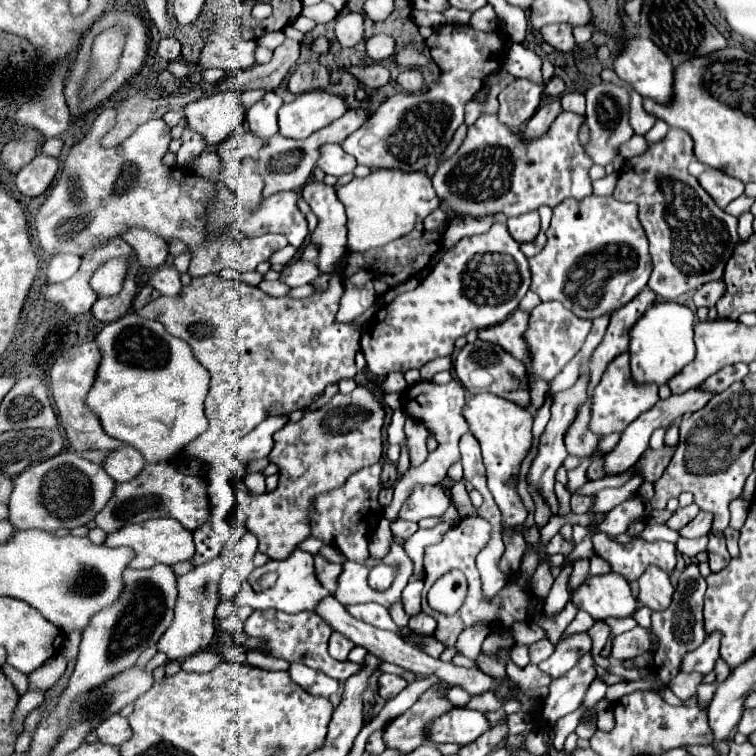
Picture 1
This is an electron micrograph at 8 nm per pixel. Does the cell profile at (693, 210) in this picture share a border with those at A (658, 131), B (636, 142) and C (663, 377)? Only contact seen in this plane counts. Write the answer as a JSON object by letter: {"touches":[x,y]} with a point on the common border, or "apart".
{"A":{"touches":[661,138]},"B":{"touches":[637,155]},"C":{"touches":[667,300]}}

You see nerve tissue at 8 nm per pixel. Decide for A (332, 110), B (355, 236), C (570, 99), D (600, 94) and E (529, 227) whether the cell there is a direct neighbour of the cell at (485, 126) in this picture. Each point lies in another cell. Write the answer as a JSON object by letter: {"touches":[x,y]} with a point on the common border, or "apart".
{"A":"apart","B":{"touches":[436,193]},"C":{"touches":[573,112]},"D":{"touches":[588,154]},"E":{"touches":[522,213]}}

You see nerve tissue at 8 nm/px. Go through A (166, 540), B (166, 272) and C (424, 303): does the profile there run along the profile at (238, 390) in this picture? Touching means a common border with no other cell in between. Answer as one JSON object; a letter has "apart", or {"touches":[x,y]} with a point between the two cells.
{"A":"apart","B":{"touches":[172,295]},"C":{"touches":[359,340]}}

